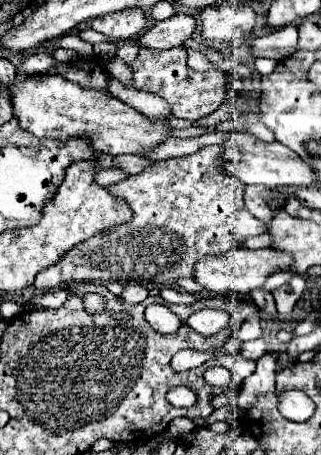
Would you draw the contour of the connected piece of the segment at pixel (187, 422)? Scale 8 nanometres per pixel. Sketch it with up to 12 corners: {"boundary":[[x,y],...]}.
{"boundary":[[178,417],[170,423],[168,433],[180,437],[192,431],[194,425],[188,417]]}

